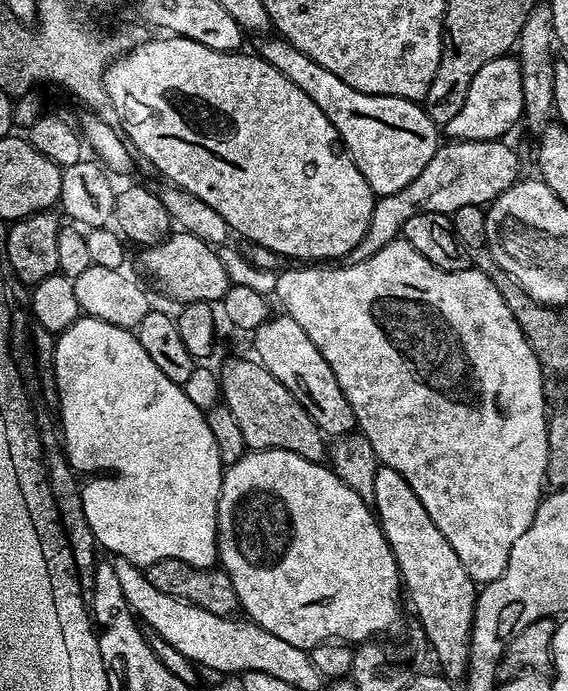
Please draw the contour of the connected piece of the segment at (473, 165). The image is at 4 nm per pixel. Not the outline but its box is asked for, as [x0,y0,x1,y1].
[346,140,521,264]

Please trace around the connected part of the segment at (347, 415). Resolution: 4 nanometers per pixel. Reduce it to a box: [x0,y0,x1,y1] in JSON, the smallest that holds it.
[251,314,356,438]

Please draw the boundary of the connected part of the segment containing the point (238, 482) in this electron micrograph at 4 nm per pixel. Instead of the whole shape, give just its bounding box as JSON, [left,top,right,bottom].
[216,448,402,650]

